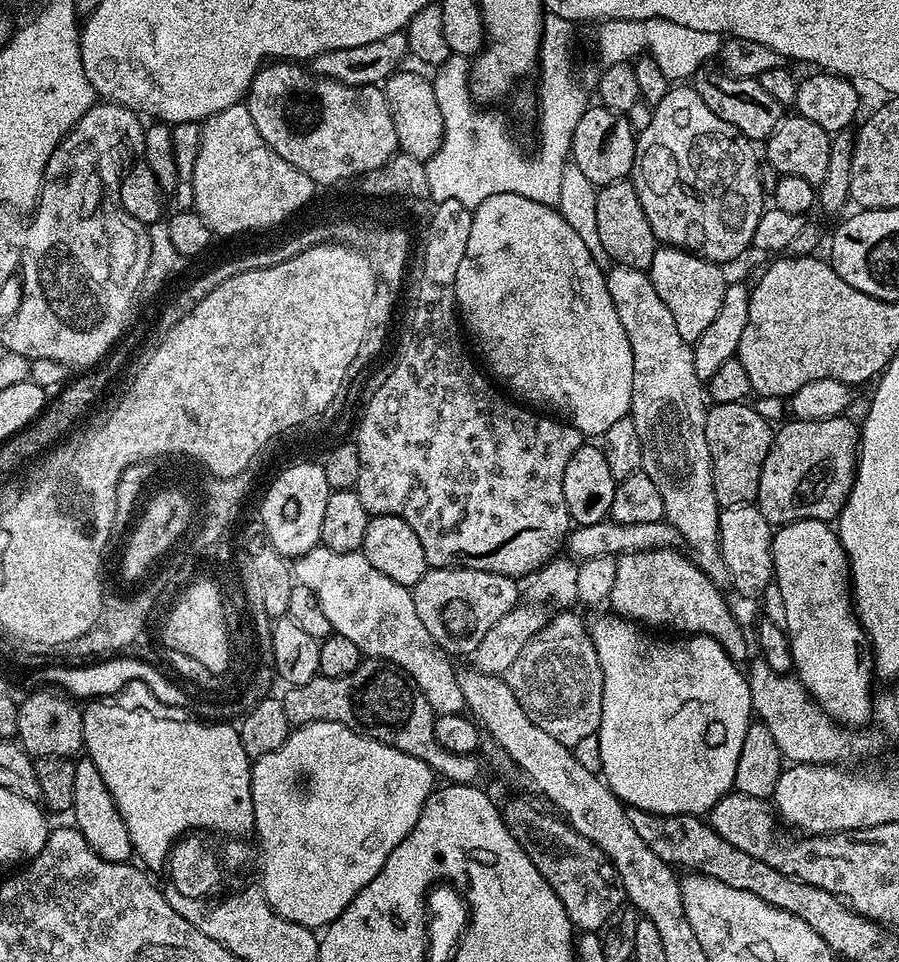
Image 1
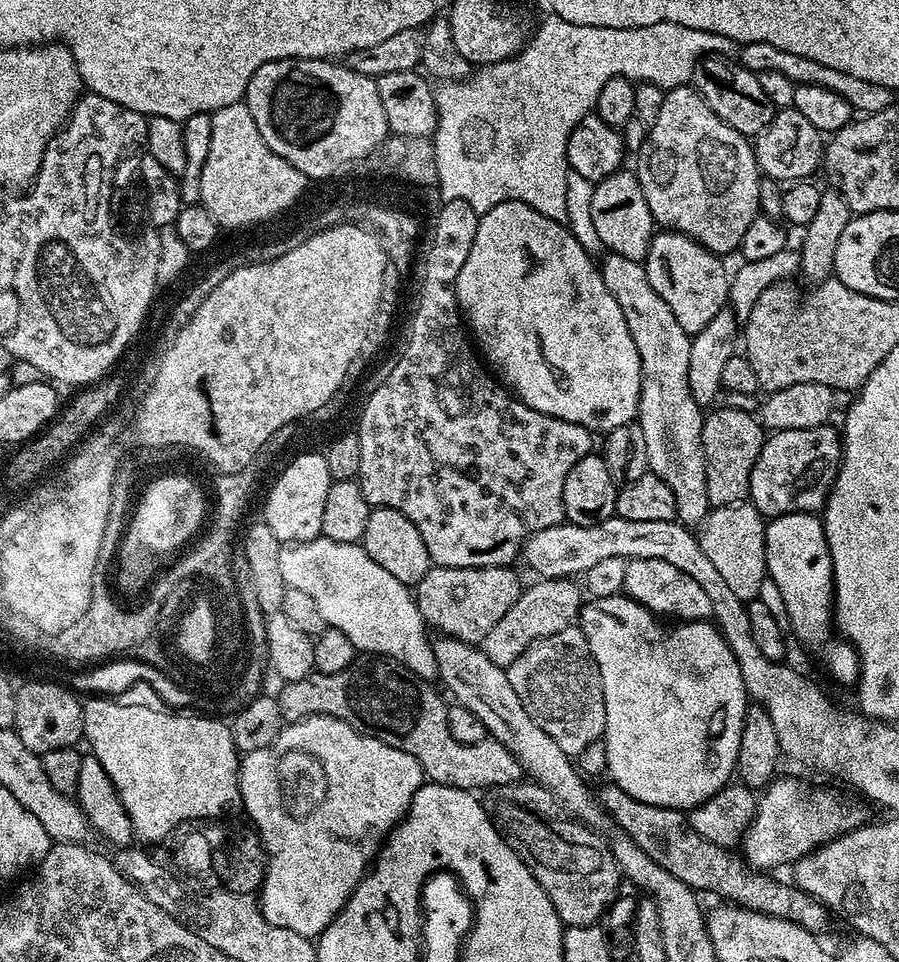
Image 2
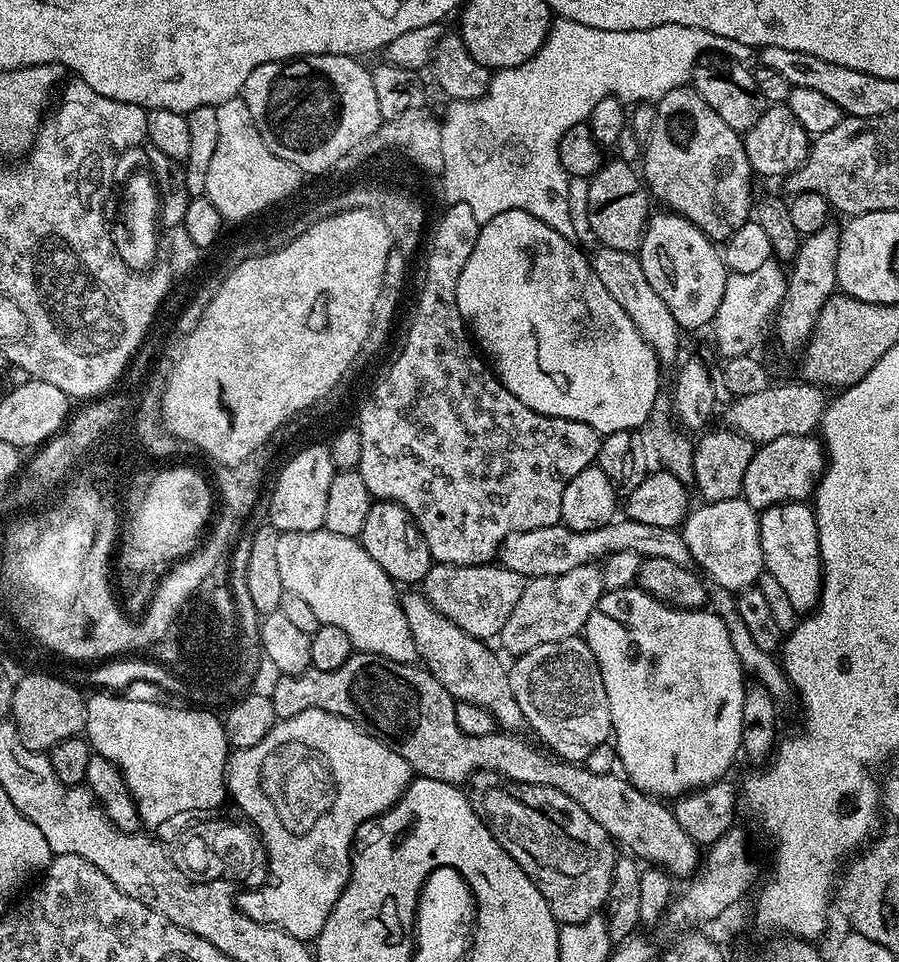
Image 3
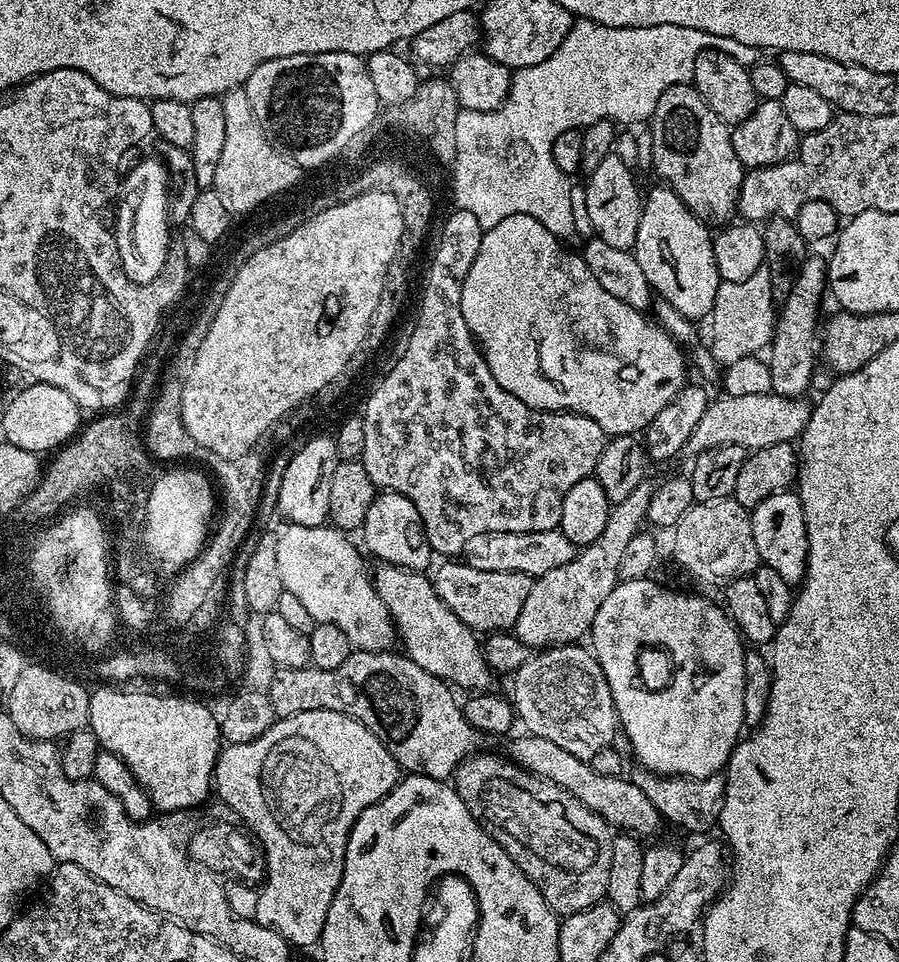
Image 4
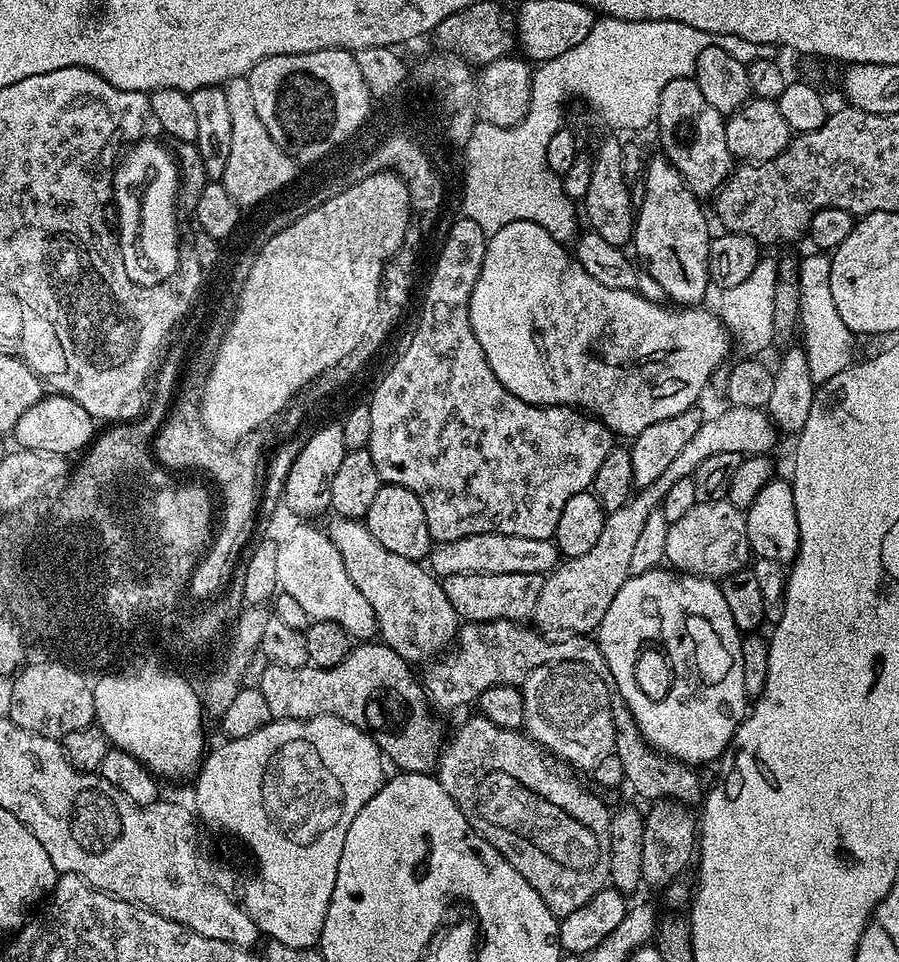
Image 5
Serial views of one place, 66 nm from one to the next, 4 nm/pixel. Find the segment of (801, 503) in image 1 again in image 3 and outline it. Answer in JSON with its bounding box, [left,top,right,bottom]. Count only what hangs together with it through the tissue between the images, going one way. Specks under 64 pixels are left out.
[742,435,825,510]

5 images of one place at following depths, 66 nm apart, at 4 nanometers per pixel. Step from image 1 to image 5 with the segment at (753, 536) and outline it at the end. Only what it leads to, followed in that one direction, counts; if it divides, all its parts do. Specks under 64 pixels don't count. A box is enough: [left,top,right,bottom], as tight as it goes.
[664,498,753,578]

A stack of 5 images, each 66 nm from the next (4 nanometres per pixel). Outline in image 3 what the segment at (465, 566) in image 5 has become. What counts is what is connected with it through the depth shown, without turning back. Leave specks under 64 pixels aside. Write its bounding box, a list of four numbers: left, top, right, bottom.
[498,518,692,578]

